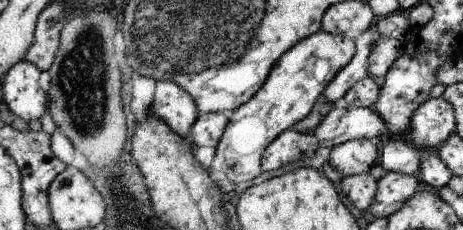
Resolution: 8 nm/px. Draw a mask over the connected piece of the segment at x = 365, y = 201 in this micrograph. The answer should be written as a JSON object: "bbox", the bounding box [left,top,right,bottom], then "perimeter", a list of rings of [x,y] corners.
{"bbox":[340,172,379,212],"perimeter":[[[364,172],[342,177],[340,186],[343,195],[351,200],[361,212],[363,210],[367,212],[375,202],[379,184],[369,172]]]}

